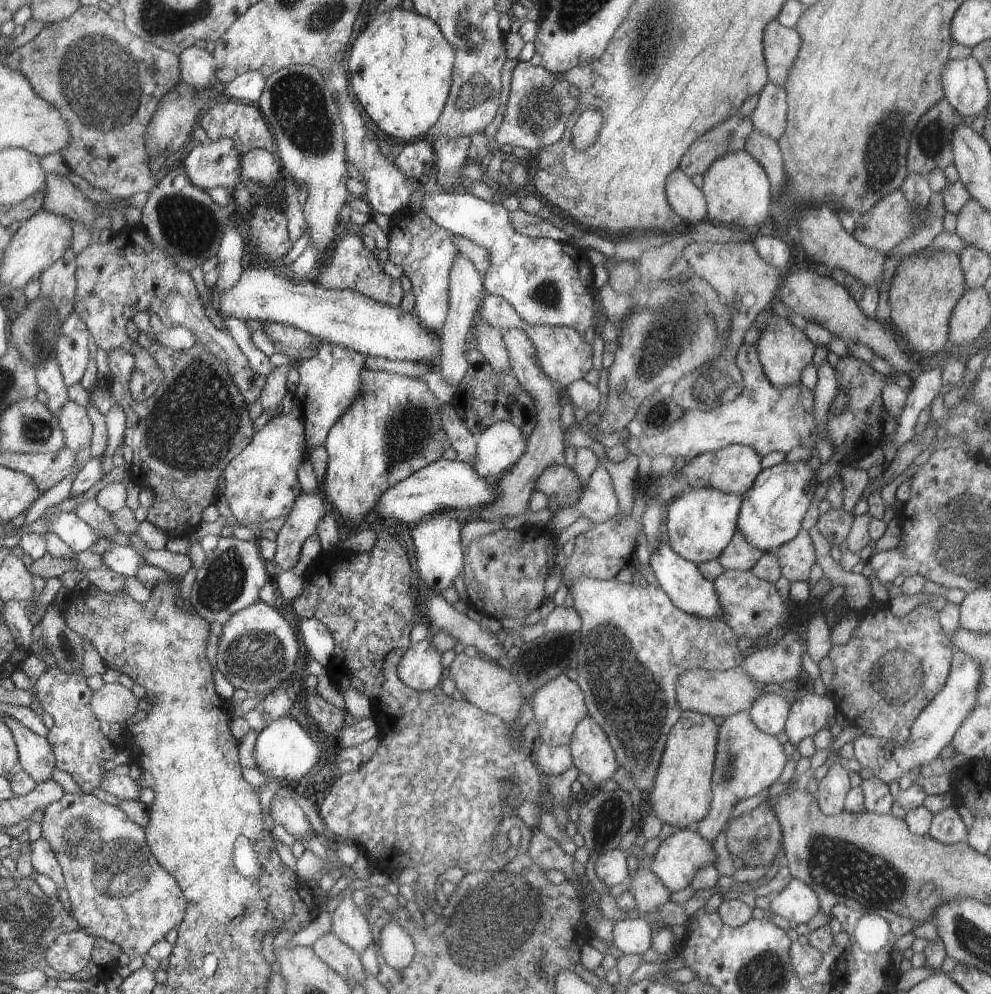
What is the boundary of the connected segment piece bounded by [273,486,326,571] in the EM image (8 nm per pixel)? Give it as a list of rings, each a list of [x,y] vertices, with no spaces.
[[[320,486],[313,492],[302,491],[294,501],[293,510],[286,516],[285,523],[277,532],[277,549],[273,561],[284,571],[297,566],[302,544],[316,532],[318,522],[326,514],[320,491]]]

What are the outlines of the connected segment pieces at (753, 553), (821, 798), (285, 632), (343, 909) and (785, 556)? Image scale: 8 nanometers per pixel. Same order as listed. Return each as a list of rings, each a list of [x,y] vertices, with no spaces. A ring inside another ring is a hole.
[[[736,530],[733,539],[717,558],[726,571],[750,571],[764,553],[746,542],[744,535]]]
[[[844,761],[829,766],[826,776],[819,782],[815,797],[825,815],[837,815],[845,810],[845,798],[850,788],[849,770]]]
[[[258,600],[235,612],[222,627],[217,651],[217,667],[235,689],[254,692],[263,697],[280,689],[280,680],[292,676],[298,660],[296,630],[278,614],[276,607]]]
[[[344,889],[340,894],[344,895],[344,899],[331,913],[331,930],[359,954],[373,944],[375,938],[366,916],[352,900],[352,889]]]
[[[801,529],[790,542],[777,548],[774,553],[784,578],[790,582],[809,580],[816,556],[807,530]]]

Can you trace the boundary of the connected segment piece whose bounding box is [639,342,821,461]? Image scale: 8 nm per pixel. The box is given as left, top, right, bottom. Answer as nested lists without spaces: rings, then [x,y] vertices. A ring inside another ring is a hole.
[[[743,342],[740,345],[735,366],[741,372],[743,389],[733,401],[707,411],[685,410],[685,414],[662,433],[645,433],[641,437],[641,452],[646,452],[650,458],[669,454],[674,459],[680,456],[686,461],[733,444],[752,447],[761,457],[776,450],[788,454],[796,447],[814,449],[816,453],[821,432],[814,416],[813,390],[802,384],[774,386],[766,378],[758,358],[757,346],[753,344]]]

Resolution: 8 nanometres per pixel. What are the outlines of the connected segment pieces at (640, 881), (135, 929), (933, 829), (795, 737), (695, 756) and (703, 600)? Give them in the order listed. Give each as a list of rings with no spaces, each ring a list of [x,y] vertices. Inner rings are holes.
[[[640,867],[637,875],[629,878],[628,892],[634,897],[637,904],[637,914],[643,915],[654,912],[663,904],[670,901],[672,892],[648,867]]]
[[[64,793],[56,802],[49,804],[43,811],[43,819],[40,821],[41,828],[41,838],[45,839],[51,844],[52,850],[60,863],[61,869],[63,870],[64,877],[64,887],[68,890],[73,918],[81,923],[81,928],[72,933],[62,933],[58,938],[45,950],[45,960],[49,963],[50,968],[56,970],[56,972],[68,972],[74,977],[77,977],[77,973],[88,964],[88,961],[91,958],[92,945],[94,938],[106,938],[108,942],[117,944],[124,954],[127,954],[130,959],[132,958],[144,958],[145,954],[148,953],[148,950],[164,940],[166,934],[180,926],[183,922],[186,912],[187,912],[187,900],[185,899],[185,893],[182,892],[180,885],[177,883],[177,880],[169,872],[166,872],[165,868],[162,868],[162,865],[156,860],[156,857],[152,854],[149,844],[145,839],[145,828],[139,827],[137,824],[134,824],[126,815],[123,810],[120,810],[116,805],[109,805],[104,803],[95,795],[90,793],[86,794],[73,794],[73,793]]]
[[[954,807],[933,816],[928,834],[945,845],[967,842],[967,827]]]
[[[804,691],[798,693],[785,722],[788,740],[797,748],[806,736],[813,737],[828,726],[828,719],[834,717],[836,712],[836,704],[828,695],[819,696]]]
[[[682,711],[680,720],[670,729],[660,766],[655,776],[655,783],[649,792],[652,810],[662,823],[686,829],[690,827],[692,822],[696,826],[708,814],[713,797],[711,776],[715,768],[718,731],[719,726],[713,717],[694,711]]]
[[[666,541],[660,543],[657,550],[650,555],[649,564],[650,568],[654,570],[659,587],[670,597],[676,608],[694,616],[721,619],[724,606],[722,606],[719,596],[716,594],[714,583],[702,576],[697,564],[682,558],[672,550],[672,547]]]

